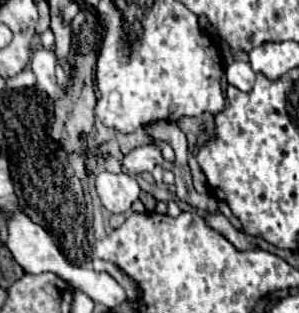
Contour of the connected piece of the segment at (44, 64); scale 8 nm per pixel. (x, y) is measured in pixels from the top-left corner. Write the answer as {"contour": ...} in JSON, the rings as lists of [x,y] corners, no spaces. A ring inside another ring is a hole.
{"contour":[[[39,48],[33,52],[31,68],[37,76],[37,88],[47,92],[52,99],[57,98],[59,90],[55,75],[56,66],[55,48]]]}

